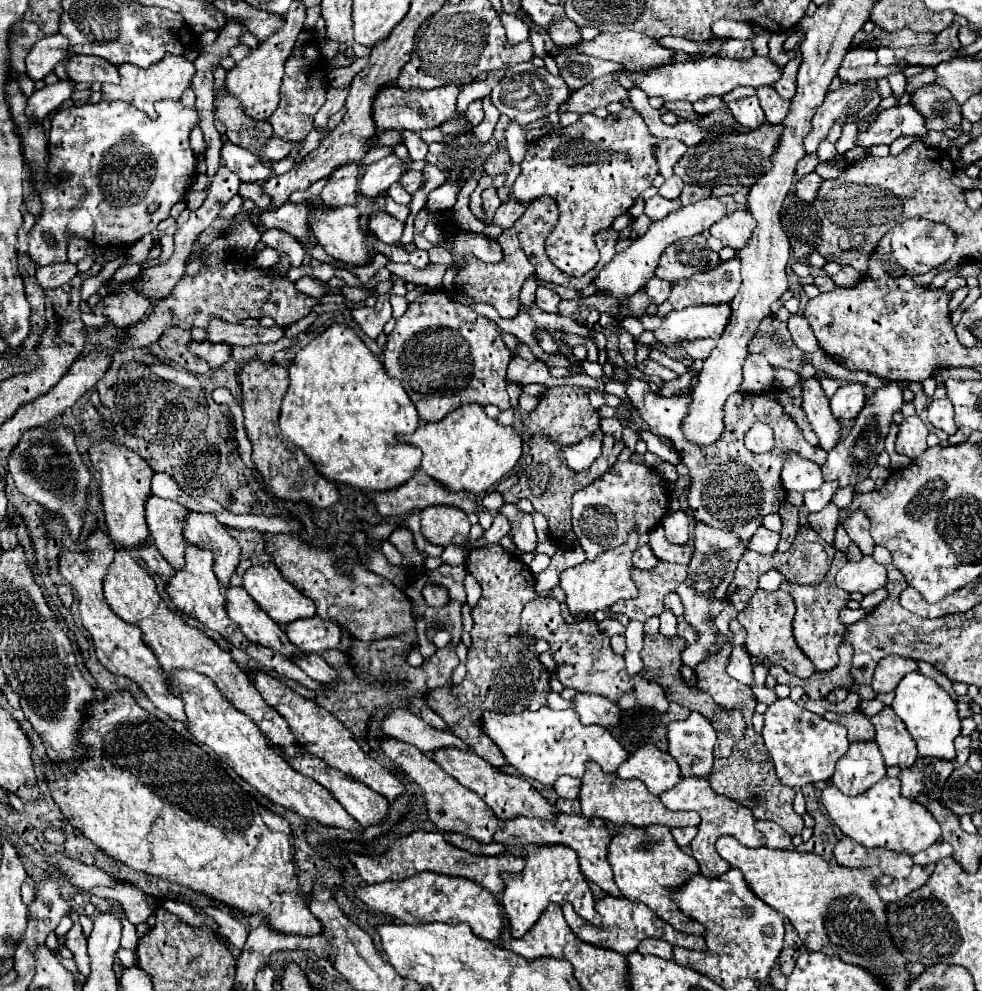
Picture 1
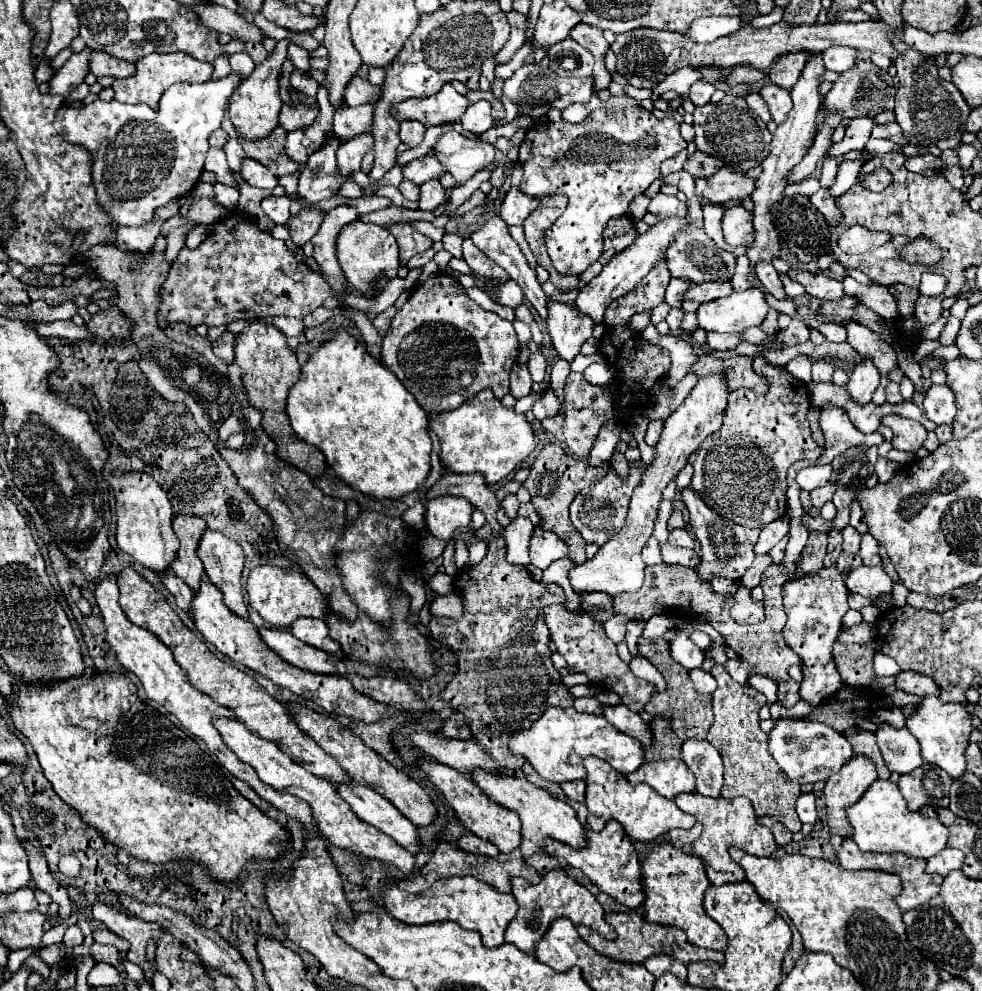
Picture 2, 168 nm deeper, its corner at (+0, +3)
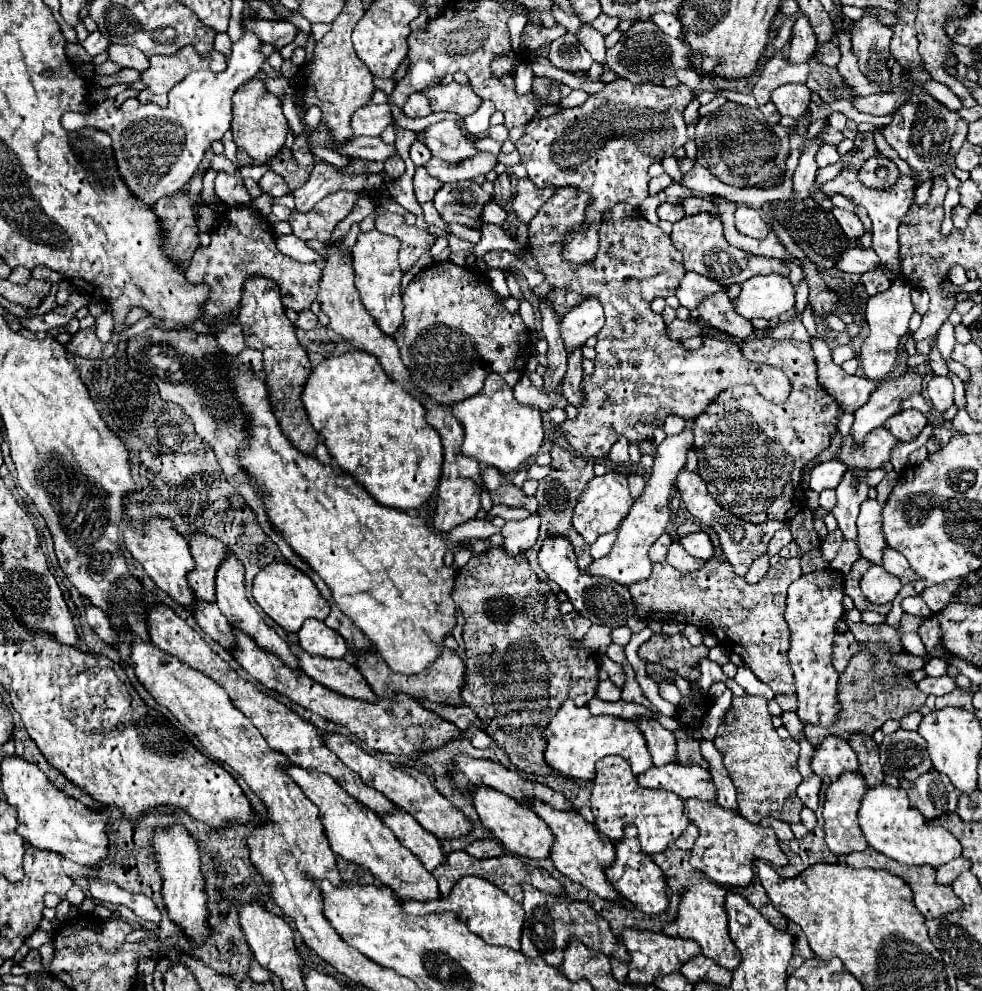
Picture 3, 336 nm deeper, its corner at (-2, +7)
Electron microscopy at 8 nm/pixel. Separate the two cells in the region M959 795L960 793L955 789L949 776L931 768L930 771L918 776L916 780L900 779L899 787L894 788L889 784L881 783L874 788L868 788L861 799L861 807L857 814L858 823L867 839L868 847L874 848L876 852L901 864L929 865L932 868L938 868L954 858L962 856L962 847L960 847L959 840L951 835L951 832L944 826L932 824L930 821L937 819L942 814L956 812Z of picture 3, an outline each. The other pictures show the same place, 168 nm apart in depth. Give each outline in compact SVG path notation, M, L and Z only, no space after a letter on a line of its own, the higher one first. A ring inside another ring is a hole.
M935 768L918 776L916 780L902 778L900 785L907 792L910 805L928 821L942 814L956 812L960 793L949 776Z
M881 783L874 788L868 788L861 799L857 817L868 847L901 864L929 865L938 868L962 856L959 840L944 826L930 823L916 808L913 808L907 792L901 788L901 785L894 788L889 784Z

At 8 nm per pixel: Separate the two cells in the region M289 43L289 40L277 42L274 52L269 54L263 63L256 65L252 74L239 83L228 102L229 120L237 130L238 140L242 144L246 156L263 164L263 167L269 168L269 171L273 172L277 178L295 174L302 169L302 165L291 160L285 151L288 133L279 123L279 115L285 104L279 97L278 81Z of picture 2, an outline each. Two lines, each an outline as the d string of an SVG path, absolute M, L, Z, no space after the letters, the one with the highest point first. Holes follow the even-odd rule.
M280 40L274 49L274 52L269 54L269 57L261 64L256 65L252 74L244 78L239 83L233 95L228 102L229 120L231 120L235 130L242 140L255 141L270 136L274 128L280 125L279 115L281 114L282 102L279 97L279 80L281 74L281 66L285 62L287 56L287 48L289 40Z
M281 125L274 128L270 136L261 140L246 141L238 138L248 158L263 164L277 178L295 174L302 169L302 165L291 160L285 151L287 132Z

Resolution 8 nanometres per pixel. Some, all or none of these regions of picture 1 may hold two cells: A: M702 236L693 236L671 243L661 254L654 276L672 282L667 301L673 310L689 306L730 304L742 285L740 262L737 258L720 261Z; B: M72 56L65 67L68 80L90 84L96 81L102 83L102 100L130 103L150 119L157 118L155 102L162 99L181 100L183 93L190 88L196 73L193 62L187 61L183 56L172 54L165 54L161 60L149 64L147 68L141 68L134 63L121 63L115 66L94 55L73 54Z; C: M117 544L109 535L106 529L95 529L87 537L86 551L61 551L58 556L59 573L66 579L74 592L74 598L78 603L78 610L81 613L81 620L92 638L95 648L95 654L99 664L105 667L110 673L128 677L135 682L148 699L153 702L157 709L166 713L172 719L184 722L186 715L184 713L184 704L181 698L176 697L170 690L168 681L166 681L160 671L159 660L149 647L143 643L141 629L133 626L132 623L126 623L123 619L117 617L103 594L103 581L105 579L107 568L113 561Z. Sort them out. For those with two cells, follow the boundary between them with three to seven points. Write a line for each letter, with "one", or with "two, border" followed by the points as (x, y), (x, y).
A: two, border (720, 262), (706, 270), (694, 273), (689, 278), (672, 282)
B: two, border (116, 66), (119, 81), (117, 83), (103, 84)
C: one

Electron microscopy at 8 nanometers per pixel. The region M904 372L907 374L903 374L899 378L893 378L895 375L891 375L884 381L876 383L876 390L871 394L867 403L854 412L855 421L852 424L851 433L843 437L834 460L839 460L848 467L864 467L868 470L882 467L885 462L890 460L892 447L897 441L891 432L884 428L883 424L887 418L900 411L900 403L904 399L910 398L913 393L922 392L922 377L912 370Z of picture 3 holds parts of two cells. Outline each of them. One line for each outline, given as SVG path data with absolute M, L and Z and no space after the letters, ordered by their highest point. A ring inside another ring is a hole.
M912 370L904 372L907 374L899 378L891 375L876 383L876 390L867 403L854 412L855 421L850 434L856 442L862 442L871 430L883 426L887 418L900 411L900 403L904 399L910 398L913 393L922 392L922 377Z
M884 426L871 430L862 442L856 442L853 435L848 434L843 437L834 460L839 460L848 467L877 469L890 460L896 442L896 438Z

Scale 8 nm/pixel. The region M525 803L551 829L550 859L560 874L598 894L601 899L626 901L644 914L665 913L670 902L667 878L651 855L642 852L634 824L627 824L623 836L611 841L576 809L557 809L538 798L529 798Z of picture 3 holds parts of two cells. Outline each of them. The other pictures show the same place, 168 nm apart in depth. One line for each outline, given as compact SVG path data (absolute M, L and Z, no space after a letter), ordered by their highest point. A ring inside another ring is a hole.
M529 798L525 802L535 815L551 829L553 841L550 848L550 859L560 874L579 883L601 899L619 902L619 892L615 891L604 875L604 868L615 860L614 841L597 829L594 824L585 820L576 809L557 809L546 801Z
M627 824L623 832L623 836L614 841L615 860L604 868L608 883L619 892L621 900L630 903L644 914L665 913L670 902L667 878L658 864L651 859L651 855L642 852L636 826Z

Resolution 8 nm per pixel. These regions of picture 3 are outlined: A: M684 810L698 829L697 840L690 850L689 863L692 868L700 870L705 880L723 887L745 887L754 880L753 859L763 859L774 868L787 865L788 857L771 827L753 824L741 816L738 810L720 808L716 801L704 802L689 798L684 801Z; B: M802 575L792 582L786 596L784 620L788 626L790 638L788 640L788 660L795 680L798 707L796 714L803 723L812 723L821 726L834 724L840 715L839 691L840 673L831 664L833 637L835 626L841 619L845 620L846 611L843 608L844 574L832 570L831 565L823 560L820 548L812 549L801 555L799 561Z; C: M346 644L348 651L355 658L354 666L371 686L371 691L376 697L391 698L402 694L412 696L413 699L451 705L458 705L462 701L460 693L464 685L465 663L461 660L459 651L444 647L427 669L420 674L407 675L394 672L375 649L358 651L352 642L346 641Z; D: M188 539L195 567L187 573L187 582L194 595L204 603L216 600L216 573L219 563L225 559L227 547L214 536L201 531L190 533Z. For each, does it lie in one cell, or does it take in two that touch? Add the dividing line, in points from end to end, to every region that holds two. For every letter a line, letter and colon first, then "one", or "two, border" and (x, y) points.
A: one
B: two, border (829, 568), (815, 569), (809, 573), (802, 574)
C: one
D: one

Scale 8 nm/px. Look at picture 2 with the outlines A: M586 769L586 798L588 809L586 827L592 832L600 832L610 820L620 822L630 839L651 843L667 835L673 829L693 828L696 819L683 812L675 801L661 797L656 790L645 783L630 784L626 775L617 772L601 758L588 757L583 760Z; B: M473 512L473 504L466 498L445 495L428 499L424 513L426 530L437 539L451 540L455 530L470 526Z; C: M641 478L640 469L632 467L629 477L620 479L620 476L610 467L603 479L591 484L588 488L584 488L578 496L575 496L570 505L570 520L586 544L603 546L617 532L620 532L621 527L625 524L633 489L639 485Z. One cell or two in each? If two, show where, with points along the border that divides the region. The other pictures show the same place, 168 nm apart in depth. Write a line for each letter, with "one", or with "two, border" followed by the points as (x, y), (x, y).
A: one
B: one
C: one

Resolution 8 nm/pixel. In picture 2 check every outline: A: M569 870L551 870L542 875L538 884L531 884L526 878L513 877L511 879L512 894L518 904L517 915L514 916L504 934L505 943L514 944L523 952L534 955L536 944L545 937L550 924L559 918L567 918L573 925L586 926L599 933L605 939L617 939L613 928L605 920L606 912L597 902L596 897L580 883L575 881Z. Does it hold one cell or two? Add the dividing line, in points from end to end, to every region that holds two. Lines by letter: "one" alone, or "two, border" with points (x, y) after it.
A: one

